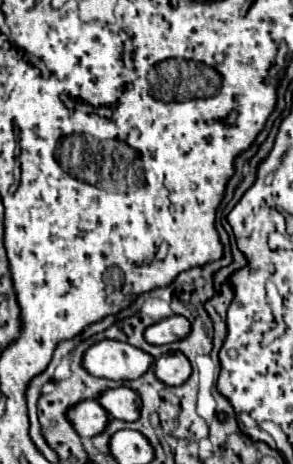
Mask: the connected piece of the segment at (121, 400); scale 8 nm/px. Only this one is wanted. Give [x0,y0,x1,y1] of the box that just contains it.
[98,387,140,421]

